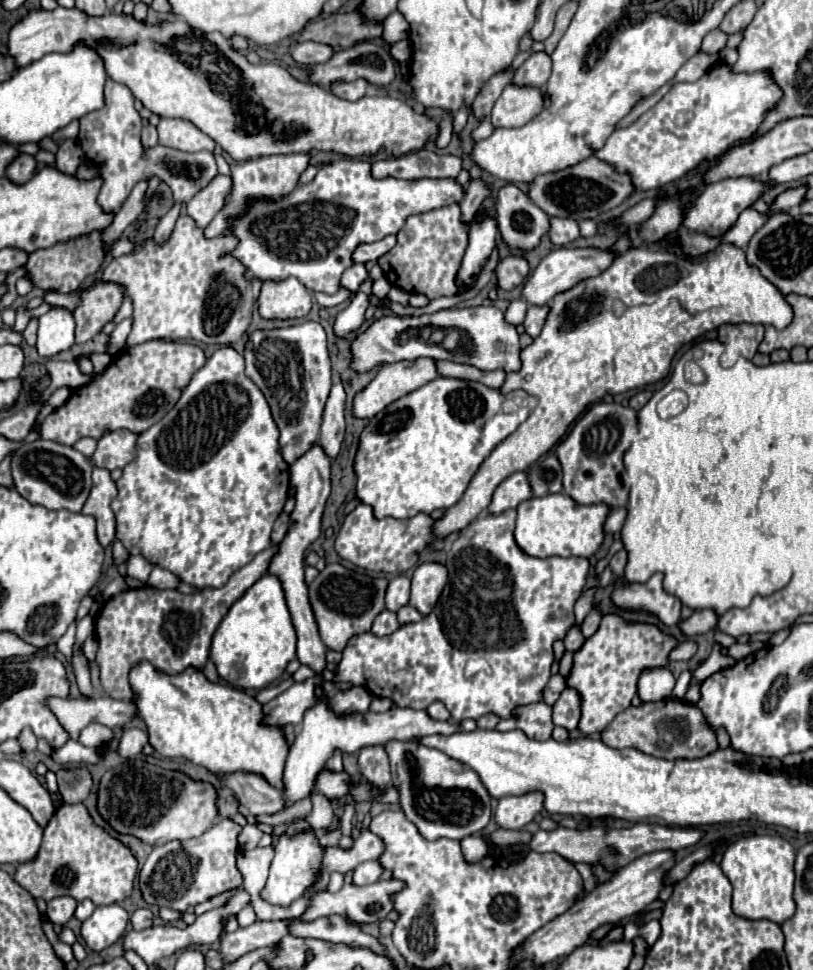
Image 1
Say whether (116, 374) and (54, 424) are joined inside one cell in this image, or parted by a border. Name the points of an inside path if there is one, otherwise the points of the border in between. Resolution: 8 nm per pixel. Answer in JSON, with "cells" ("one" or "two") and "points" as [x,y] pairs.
{"cells":"one","points":[[103,409]]}

